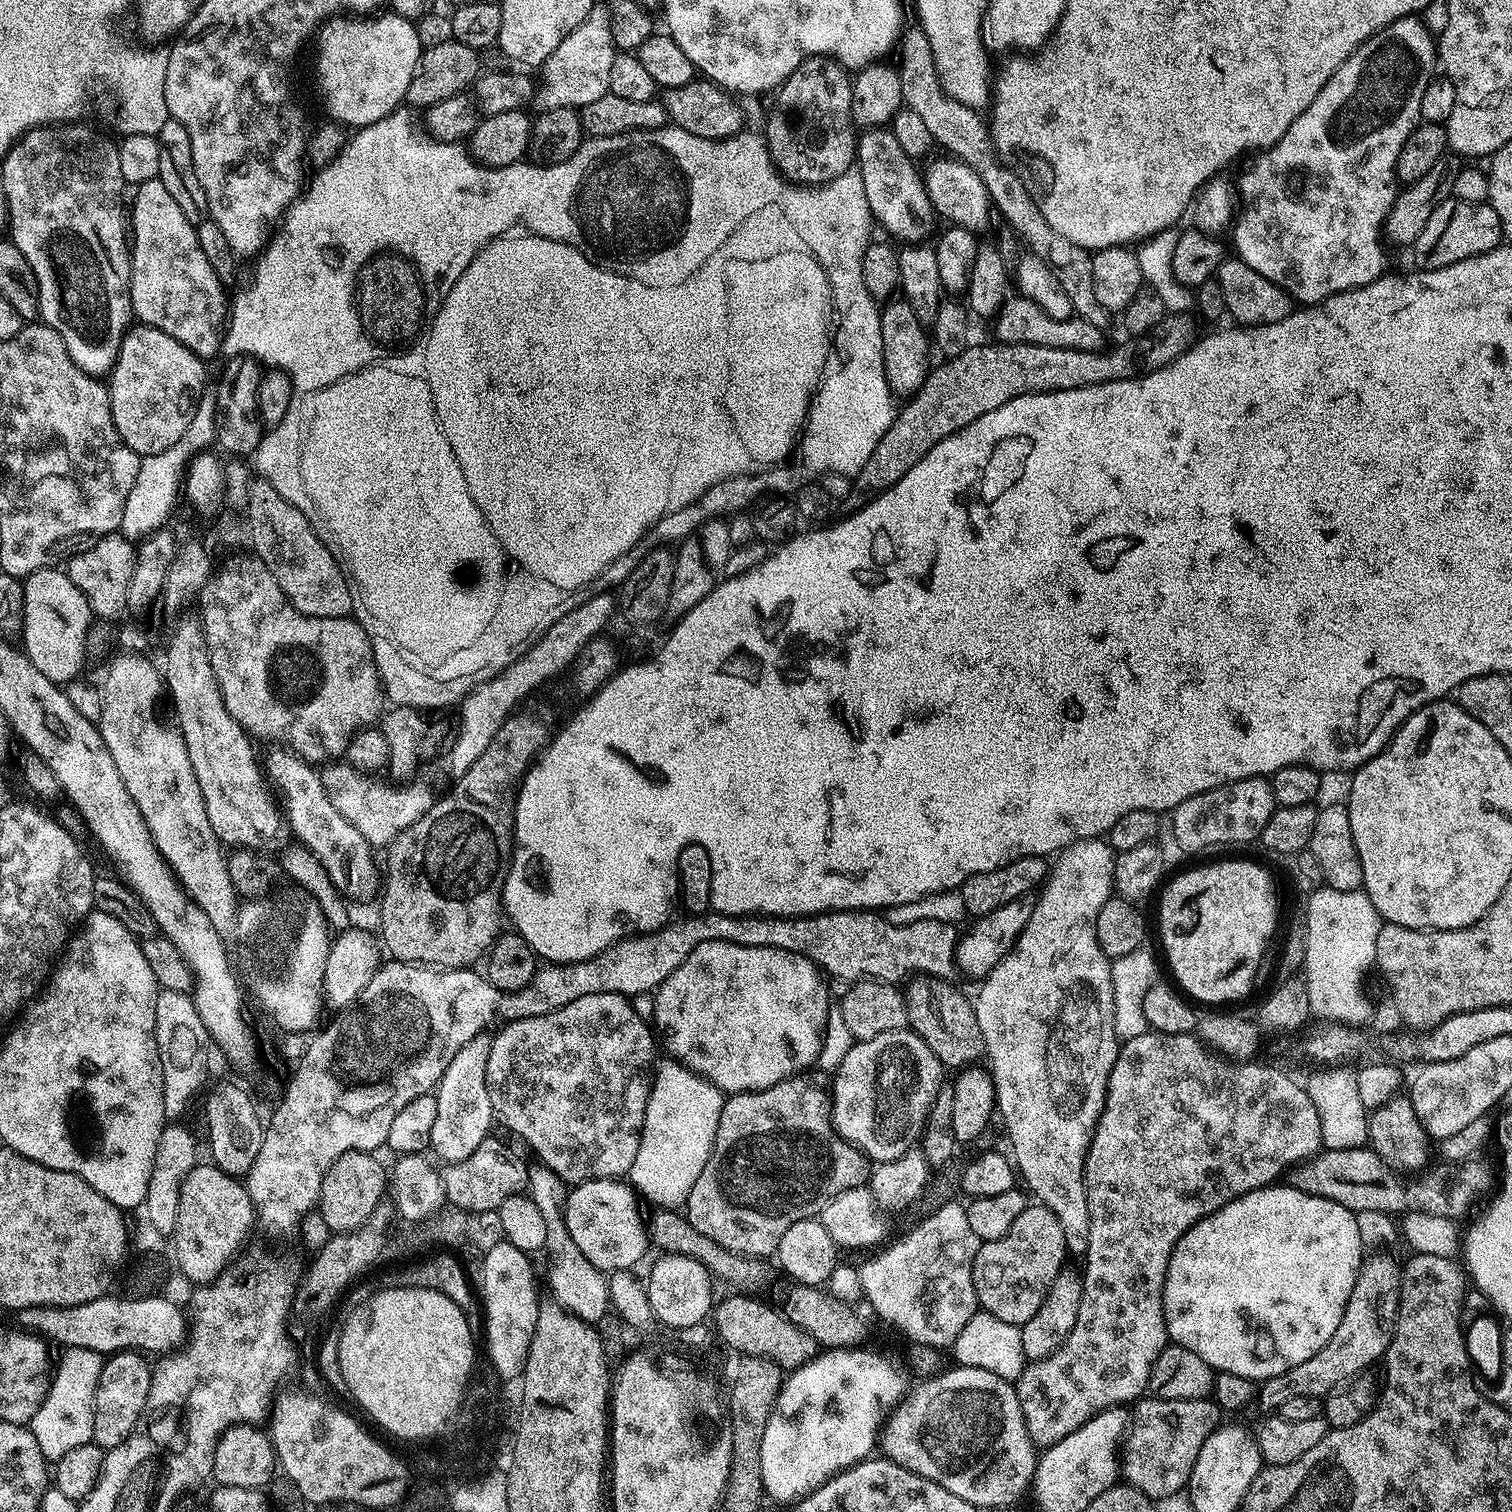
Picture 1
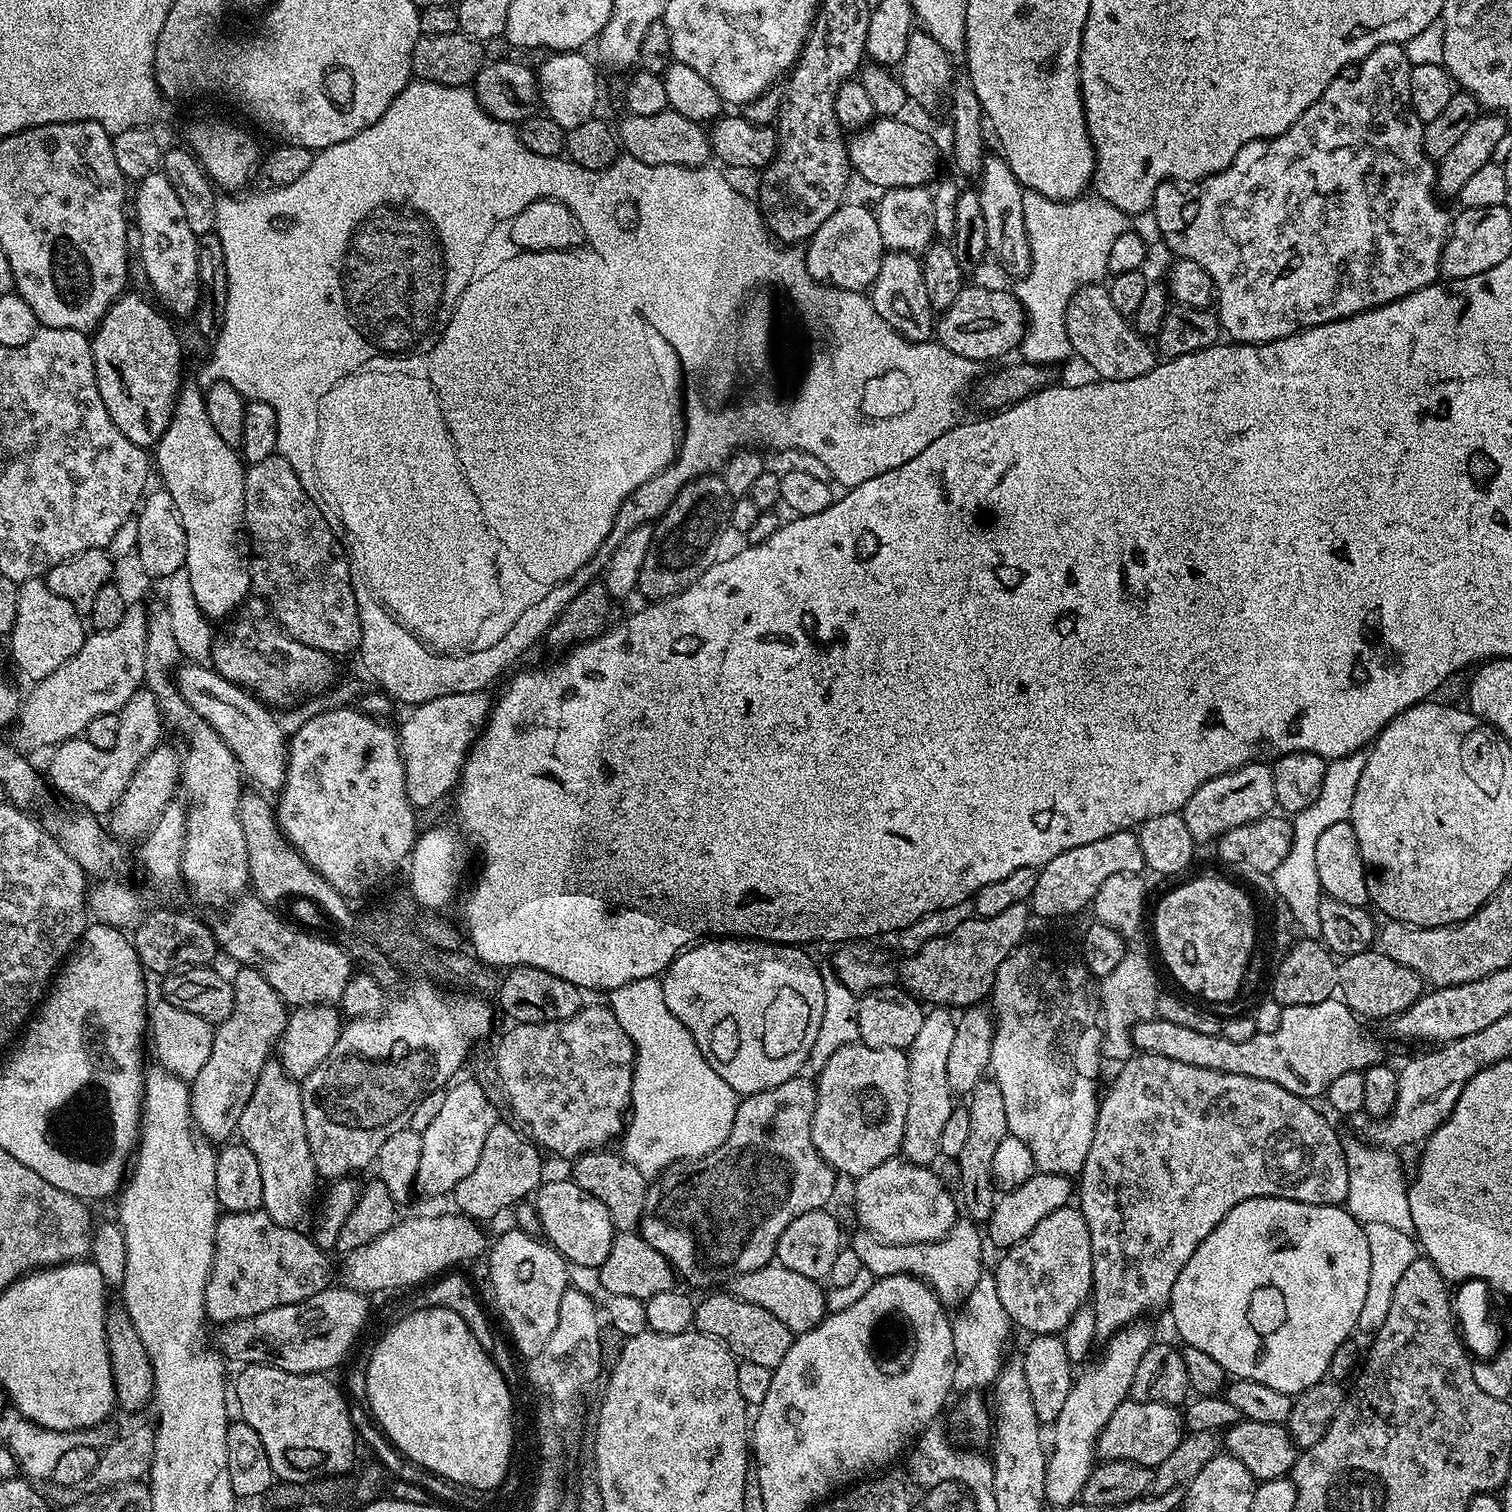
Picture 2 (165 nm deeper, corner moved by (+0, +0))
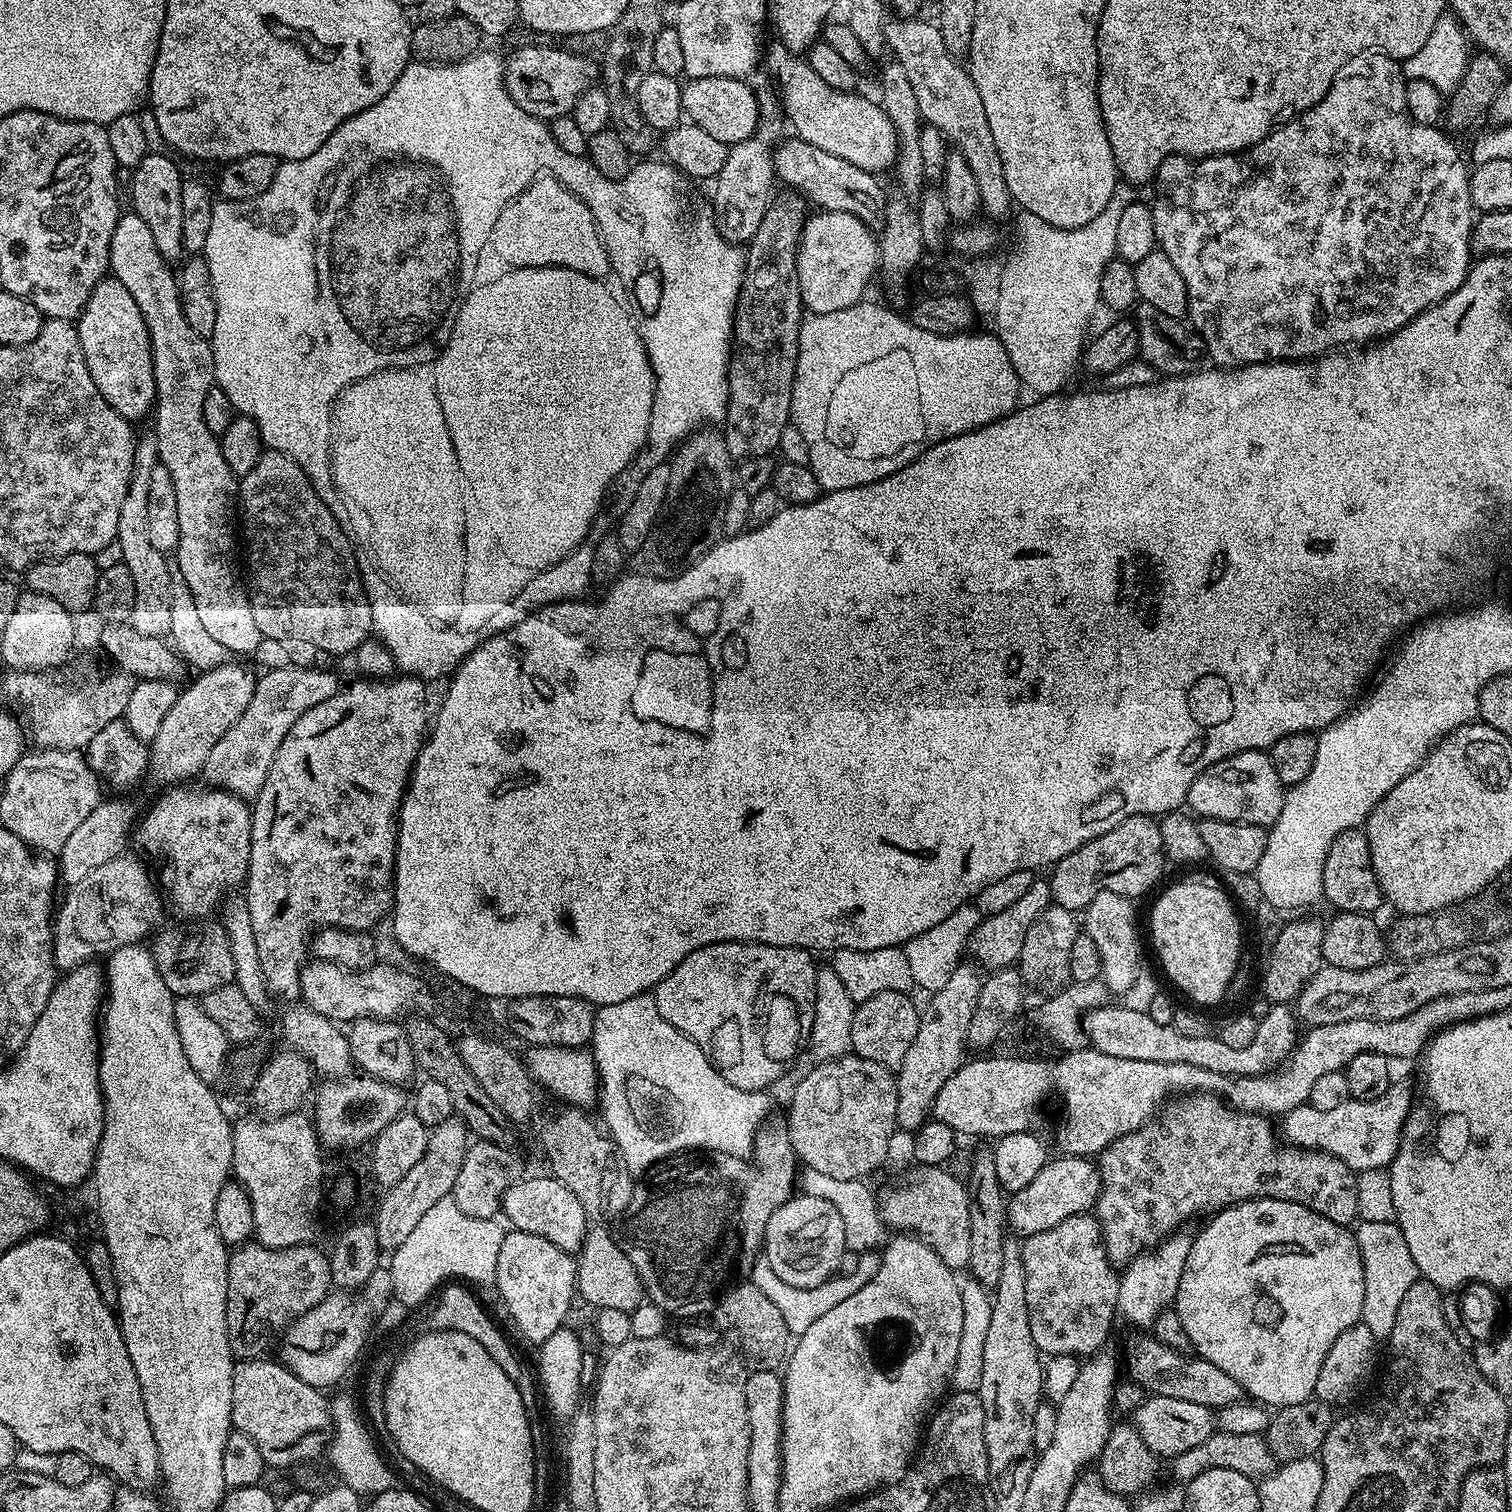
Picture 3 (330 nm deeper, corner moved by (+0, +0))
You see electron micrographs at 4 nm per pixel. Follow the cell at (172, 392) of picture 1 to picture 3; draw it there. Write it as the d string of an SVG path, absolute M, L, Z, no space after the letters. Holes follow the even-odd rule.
M105 276L94 286L75 325L86 358L86 370L90 370L94 386L98 386L98 394L129 422L137 422L147 412L149 415L156 403L152 347L142 310L138 310L138 302L134 302L130 290L126 290L116 276Z

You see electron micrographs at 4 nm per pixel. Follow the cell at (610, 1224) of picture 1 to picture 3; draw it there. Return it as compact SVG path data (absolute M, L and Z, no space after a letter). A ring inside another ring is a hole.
M551 1174L532 1176L529 1180L520 1178L516 1183L510 1185L505 1192L502 1212L503 1215L508 1215L508 1220L512 1223L509 1225L515 1231L538 1234L542 1238L546 1238L546 1242L554 1242L554 1246L558 1246L563 1252L573 1254L579 1253L580 1248L583 1247L584 1236L587 1235L590 1227L588 1215L582 1210L582 1202L578 1202L578 1198L574 1198L574 1194L570 1194L566 1185Z

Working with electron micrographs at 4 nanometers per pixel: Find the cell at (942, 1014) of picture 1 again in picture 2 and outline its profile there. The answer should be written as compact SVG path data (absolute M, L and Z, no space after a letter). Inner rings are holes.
M983 1078L973 1086L970 1099L966 1104L970 1114L970 1130L962 1149L962 1154L955 1157L954 1164L960 1167L960 1192L962 1208L969 1217L976 1222L986 1222L994 1210L998 1199L997 1189L992 1182L992 1166L994 1153L1010 1133L1006 1122L1006 1102L1002 1102L1002 1090L997 1086L995 1079Z

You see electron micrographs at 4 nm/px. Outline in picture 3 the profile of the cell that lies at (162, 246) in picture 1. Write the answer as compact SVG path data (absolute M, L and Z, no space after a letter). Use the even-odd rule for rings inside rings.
M153 152L137 168L131 169L132 176L132 208L131 211L146 226L150 226L150 234L154 234L154 242L158 242L158 250L162 258L176 262L185 255L182 242L182 186L184 180L180 176L180 168L171 160L171 155Z

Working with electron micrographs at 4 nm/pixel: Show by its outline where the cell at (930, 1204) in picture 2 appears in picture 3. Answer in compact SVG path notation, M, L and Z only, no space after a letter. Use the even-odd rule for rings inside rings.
M924 1166L909 1180L896 1184L878 1200L880 1219L889 1229L923 1238L953 1270L967 1269L970 1262L970 1206L963 1179L955 1180L940 1166Z

